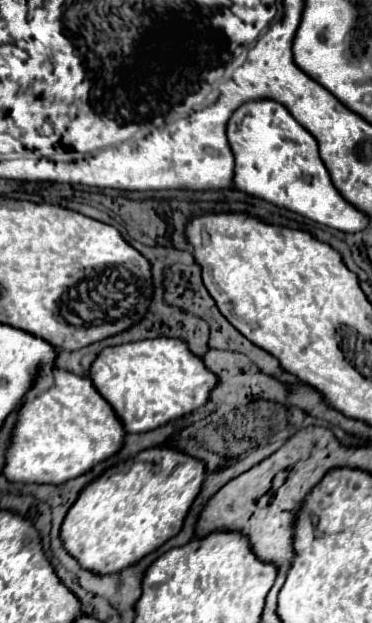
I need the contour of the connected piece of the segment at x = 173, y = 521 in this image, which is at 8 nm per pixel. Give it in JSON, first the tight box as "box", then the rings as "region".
{"box":[60,447,206,573],"region":[[[150,447],[88,483],[64,517],[60,539],[66,551],[90,571],[116,573],[174,537],[196,499],[206,467],[170,447]]]}

